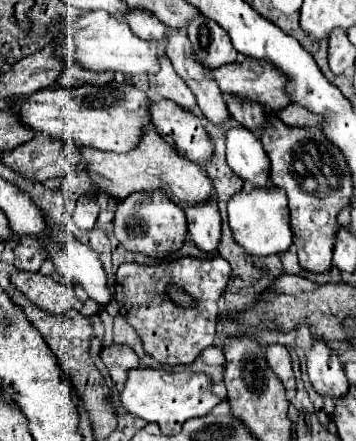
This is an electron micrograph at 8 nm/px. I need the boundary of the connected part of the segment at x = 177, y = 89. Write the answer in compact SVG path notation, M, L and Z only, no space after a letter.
M162 55L158 61L160 61L160 71L154 73L154 75L148 75L150 95L152 97L164 97L164 99L176 101L180 107L186 107L186 109L196 105L196 99L194 99L192 91L178 77L178 73L174 71L170 59L166 55Z

